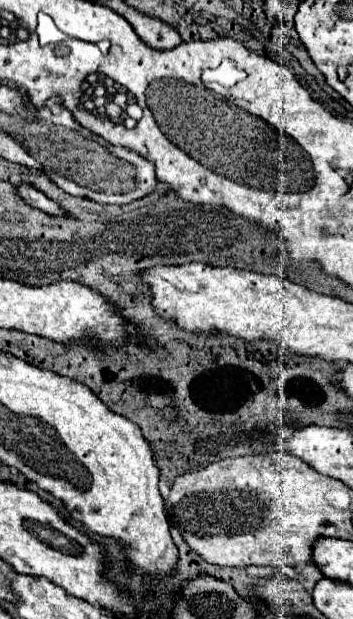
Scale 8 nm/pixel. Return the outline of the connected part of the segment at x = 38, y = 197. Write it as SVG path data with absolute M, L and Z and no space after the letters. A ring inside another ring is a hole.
M22 183L22 185L18 187L18 193L22 195L22 199L24 199L28 205L32 205L32 207L36 207L36 209L52 215L52 217L70 217L70 215L62 209L62 205L58 205L58 203L52 201L52 199L48 199L44 193L36 191L34 187L30 187L30 185L26 185L26 183Z

